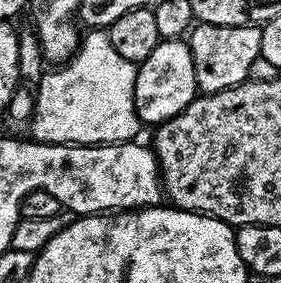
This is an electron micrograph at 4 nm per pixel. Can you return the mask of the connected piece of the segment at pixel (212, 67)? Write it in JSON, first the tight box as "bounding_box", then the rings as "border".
{"bounding_box":[187,22,261,94],"border":[[[206,22],[194,25],[187,35],[191,60],[195,60],[195,80],[201,94],[223,92],[248,79],[251,64],[261,56],[261,26],[220,26]]]}

